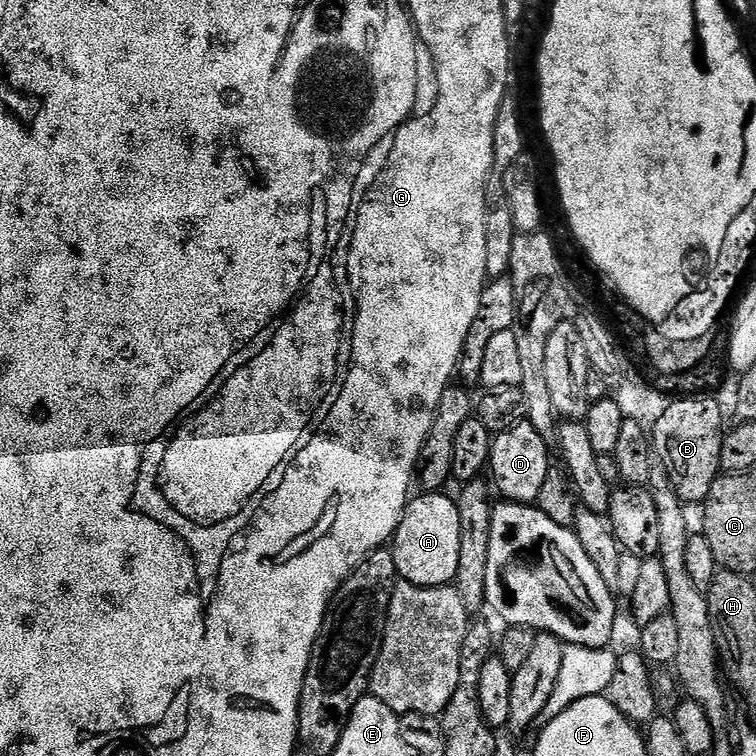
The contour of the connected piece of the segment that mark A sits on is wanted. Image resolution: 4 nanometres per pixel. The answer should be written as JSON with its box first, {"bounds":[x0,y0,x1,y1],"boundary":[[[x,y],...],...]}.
{"bounds":[390,491,462,588],"boundary":[[[443,491],[413,495],[404,507],[404,517],[390,541],[396,575],[403,583],[423,588],[451,585],[458,574],[458,558],[462,554],[462,518],[460,505]]]}

